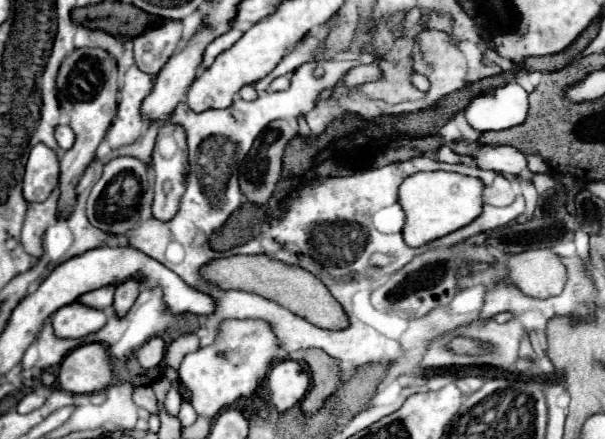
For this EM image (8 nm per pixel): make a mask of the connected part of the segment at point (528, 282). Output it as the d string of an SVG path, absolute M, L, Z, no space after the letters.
M527 250L521 252L517 256L513 256L509 260L509 276L507 280L517 284L519 290L527 296L535 296L535 298L547 298L547 296L555 296L563 290L565 286L565 268L559 260L557 254L553 254L551 250Z

